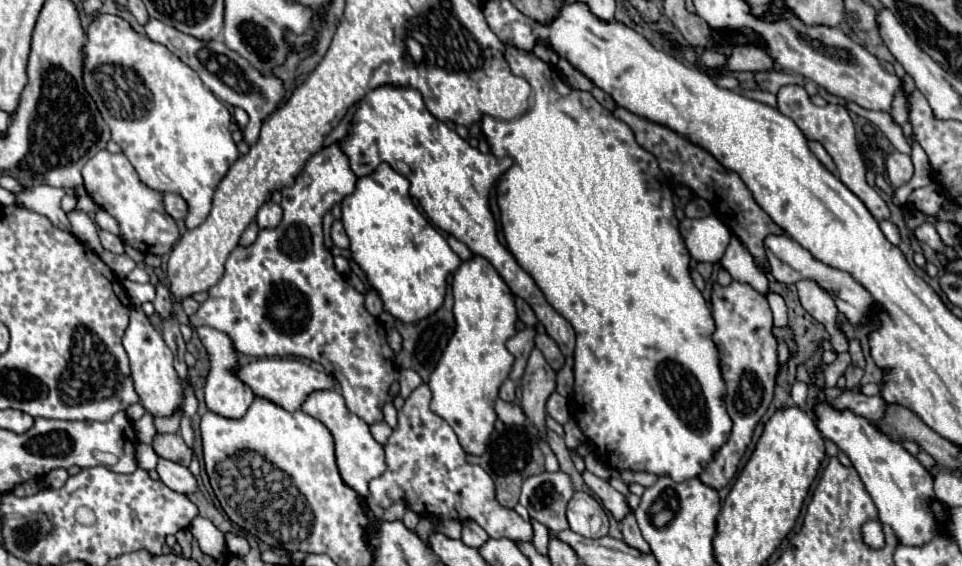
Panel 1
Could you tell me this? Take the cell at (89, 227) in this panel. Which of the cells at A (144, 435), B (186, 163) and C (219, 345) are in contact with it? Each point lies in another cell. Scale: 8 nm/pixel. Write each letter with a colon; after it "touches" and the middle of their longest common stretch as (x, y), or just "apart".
A: apart
B: apart
C: apart

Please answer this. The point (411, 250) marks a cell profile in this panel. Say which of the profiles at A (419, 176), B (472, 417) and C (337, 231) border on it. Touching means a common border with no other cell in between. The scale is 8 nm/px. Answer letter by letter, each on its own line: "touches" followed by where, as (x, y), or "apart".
A: touches (393, 169)
B: touches (452, 274)
C: touches (345, 233)

